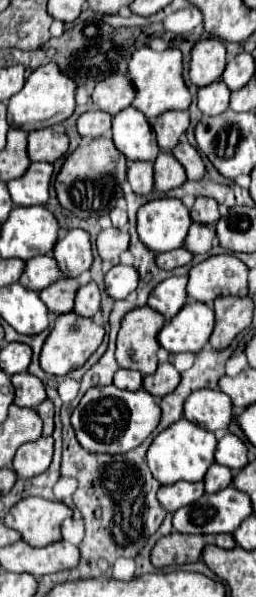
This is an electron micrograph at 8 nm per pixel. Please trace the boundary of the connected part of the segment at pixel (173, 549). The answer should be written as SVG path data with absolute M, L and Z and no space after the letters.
M171 532L169 536L163 536L153 552L151 552L151 562L155 568L163 566L183 566L183 564L193 564L201 558L201 550L207 544L217 544L221 548L233 548L237 546L235 538L231 534L209 534L209 536L187 536L181 532Z

